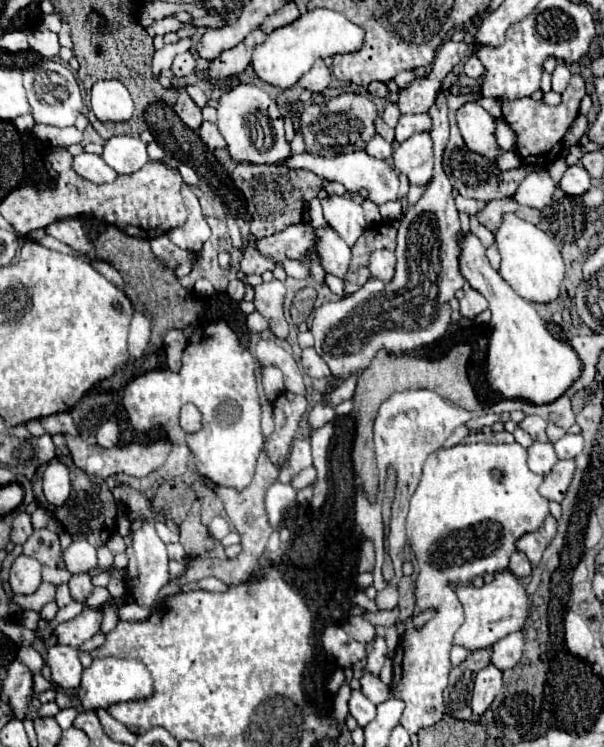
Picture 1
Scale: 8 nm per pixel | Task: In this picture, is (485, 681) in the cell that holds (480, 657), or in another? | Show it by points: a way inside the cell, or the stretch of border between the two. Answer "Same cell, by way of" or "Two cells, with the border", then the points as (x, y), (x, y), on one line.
Two cells, with the border (474, 718), (472, 716), (474, 680), (481, 669), (491, 664)

